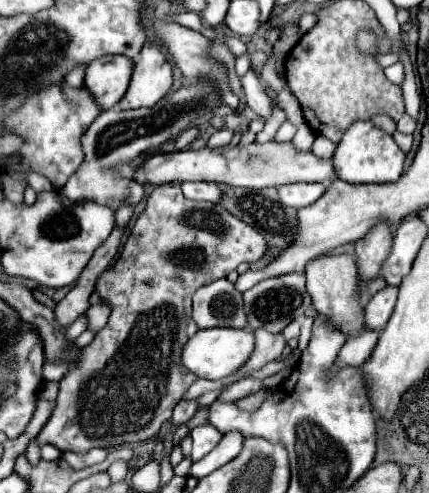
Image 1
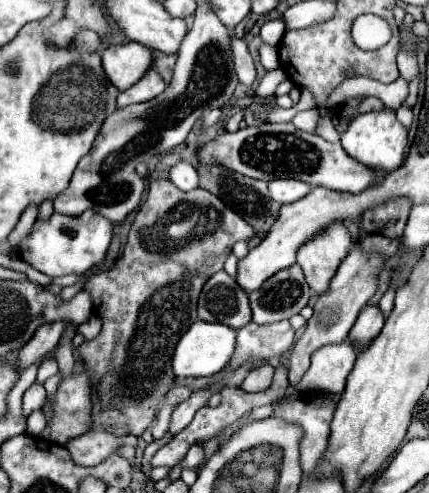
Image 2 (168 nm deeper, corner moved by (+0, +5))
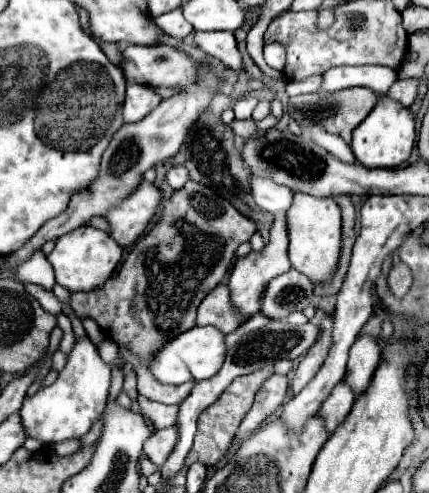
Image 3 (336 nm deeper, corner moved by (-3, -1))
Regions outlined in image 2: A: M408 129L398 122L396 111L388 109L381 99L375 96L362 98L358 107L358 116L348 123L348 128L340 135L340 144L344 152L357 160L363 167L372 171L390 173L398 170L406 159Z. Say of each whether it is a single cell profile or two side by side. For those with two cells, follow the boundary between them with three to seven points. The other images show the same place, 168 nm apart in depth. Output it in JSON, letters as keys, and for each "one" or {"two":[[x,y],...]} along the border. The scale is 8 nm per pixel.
{"A":{"two":[[386,107],[381,110],[358,113]]}}

